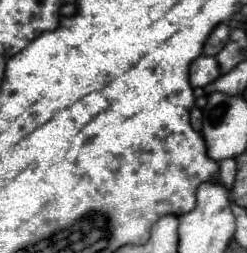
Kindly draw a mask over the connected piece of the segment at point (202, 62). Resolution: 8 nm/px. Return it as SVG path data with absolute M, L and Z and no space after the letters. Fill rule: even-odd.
M201 55L190 65L190 84L203 88L220 77L220 69L214 57Z

